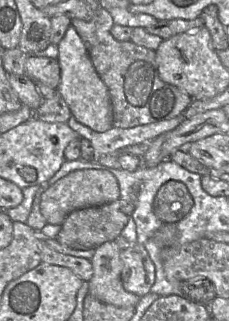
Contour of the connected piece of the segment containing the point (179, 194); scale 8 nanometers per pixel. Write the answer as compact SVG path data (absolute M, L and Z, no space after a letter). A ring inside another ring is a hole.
M176 180L164 183L153 201L153 212L163 224L177 223L191 211L194 199L187 186Z

